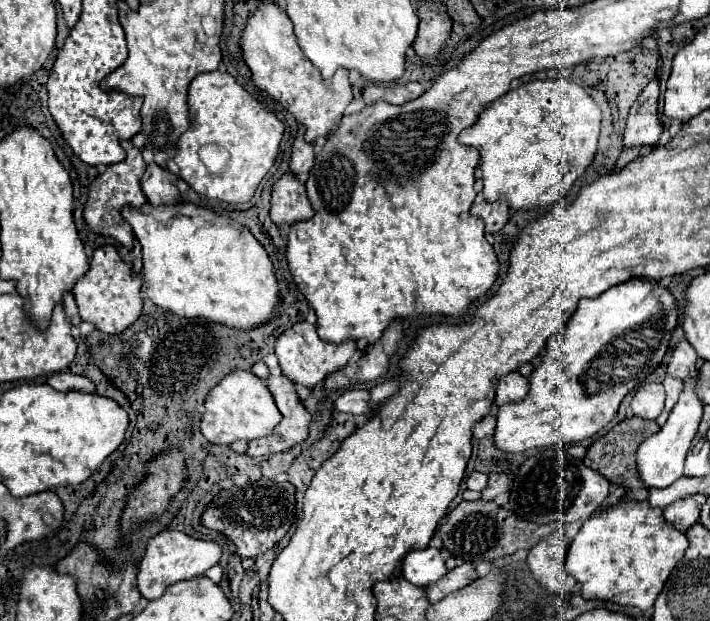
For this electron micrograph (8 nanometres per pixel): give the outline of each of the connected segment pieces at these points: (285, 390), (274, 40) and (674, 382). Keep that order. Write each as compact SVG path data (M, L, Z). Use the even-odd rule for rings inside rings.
M271 375L267 379L267 385L283 415L283 421L279 423L279 427L275 427L275 431L269 437L249 441L247 455L251 455L251 457L289 451L309 437L311 415L301 405L301 401L295 393L295 385L283 375Z
M263 3L249 17L241 37L241 47L243 47L243 59L251 69L253 83L261 91L267 91L269 97L281 103L297 119L297 123L305 127L305 131L303 127L299 127L291 155L293 175L305 181L315 163L313 145L317 143L317 139L327 139L337 129L341 117L345 115L345 107L353 99L347 71L337 71L331 81L325 81L319 69L305 57L301 47L297 45L291 19L273 3ZM303 133L309 143L303 139Z
M667 375L665 381L663 381L663 385L665 385L665 391L667 391L665 411L671 411L671 409L675 407L675 403L677 403L679 395L683 393L683 381L679 381L679 379L671 379L671 377Z

